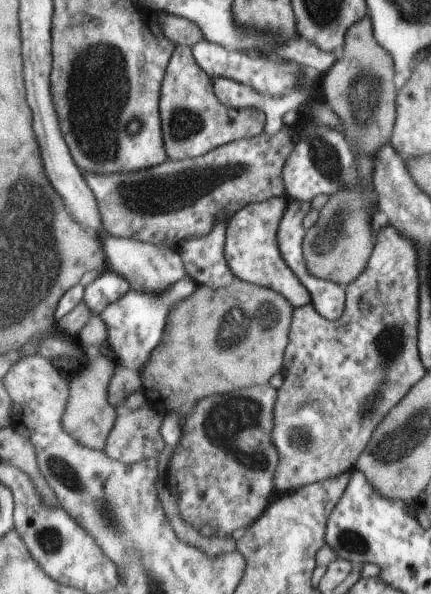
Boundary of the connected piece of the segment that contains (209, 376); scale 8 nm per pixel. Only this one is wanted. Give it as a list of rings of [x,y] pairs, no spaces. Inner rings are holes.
[[[242,281],[232,283],[228,287],[218,287],[218,289],[208,287],[208,285],[197,285],[194,293],[188,299],[180,301],[168,313],[168,321],[166,321],[162,341],[150,353],[148,365],[145,369],[140,369],[140,373],[145,375],[147,384],[150,384],[150,381],[156,381],[156,379],[162,379],[160,383],[164,383],[164,389],[160,389],[160,391],[157,389],[156,391],[156,395],[160,399],[158,403],[162,403],[162,407],[166,411],[178,411],[180,426],[182,427],[196,401],[200,401],[208,395],[226,395],[228,391],[244,389],[240,385],[240,371],[242,369],[244,369],[244,385],[246,387],[256,387],[256,383],[272,383],[272,379],[276,379],[276,375],[284,373],[284,357],[286,357],[287,347],[291,343],[293,321],[294,305],[284,295],[280,295],[280,293],[268,289],[268,287]],[[234,315],[240,321],[239,323],[232,321]],[[228,327],[232,327],[232,333],[238,333],[238,337],[236,335],[224,335],[224,331],[228,331]]]

